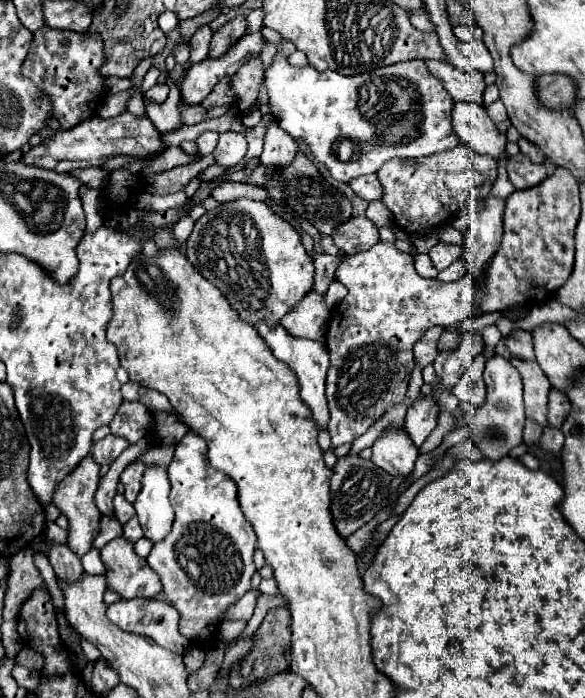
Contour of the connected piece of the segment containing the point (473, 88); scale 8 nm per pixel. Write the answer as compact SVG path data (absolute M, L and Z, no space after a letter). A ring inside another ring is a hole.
M429 60L429 70L433 72L433 76L437 76L437 80L443 82L445 90L453 96L455 102L483 104L483 92L487 84L479 70L463 72L461 68L439 60Z

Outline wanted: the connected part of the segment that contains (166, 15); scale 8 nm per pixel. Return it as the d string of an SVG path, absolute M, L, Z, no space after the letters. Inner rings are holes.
M171 11L162 13L158 18L158 26L165 34L168 34L176 29L179 25L179 22L180 20L176 14Z

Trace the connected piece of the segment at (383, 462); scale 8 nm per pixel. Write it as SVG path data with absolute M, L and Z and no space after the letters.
M393 428L373 444L371 462L389 476L401 476L403 482L407 482L411 478L417 456L419 448L413 444L407 432L403 428Z

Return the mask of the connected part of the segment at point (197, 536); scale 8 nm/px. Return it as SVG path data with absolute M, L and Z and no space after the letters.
M189 432L177 442L173 464L169 466L169 482L171 482L171 504L175 508L175 522L173 532L161 542L155 544L151 554L147 556L149 568L159 576L163 584L163 594L169 604L179 612L179 632L189 642L207 642L215 632L217 626L223 622L225 612L233 606L245 592L251 588L251 578L257 572L253 564L253 552L257 548L257 536L253 526L243 516L243 510L237 500L237 486L229 476L217 472L207 458L207 442Z

